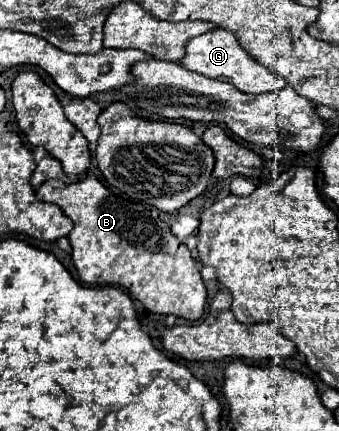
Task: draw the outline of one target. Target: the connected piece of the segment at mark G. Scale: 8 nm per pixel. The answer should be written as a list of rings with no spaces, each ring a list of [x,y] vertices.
[[[214,29],[214,31],[208,31],[204,35],[198,35],[198,37],[190,39],[188,45],[186,45],[186,55],[184,55],[184,59],[180,63],[186,69],[196,71],[200,75],[230,81],[232,85],[236,85],[244,93],[258,95],[258,93],[278,91],[278,89],[284,89],[288,85],[284,77],[276,75],[266,65],[252,59],[252,55],[244,47],[240,47],[238,37],[232,35],[232,31],[228,31],[228,29]]]

